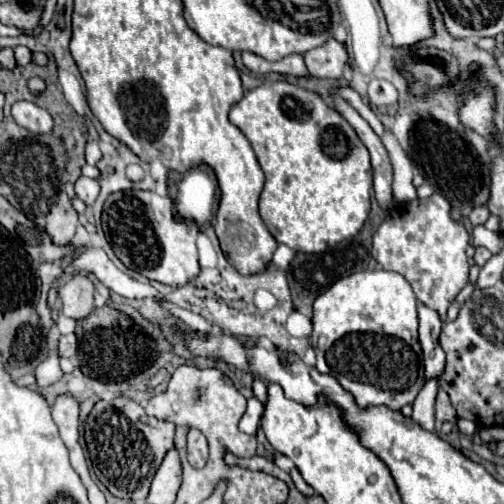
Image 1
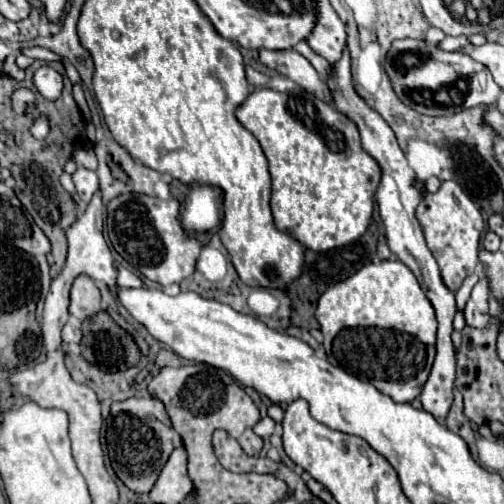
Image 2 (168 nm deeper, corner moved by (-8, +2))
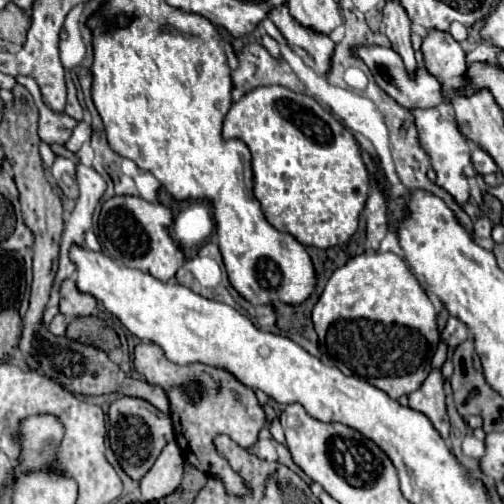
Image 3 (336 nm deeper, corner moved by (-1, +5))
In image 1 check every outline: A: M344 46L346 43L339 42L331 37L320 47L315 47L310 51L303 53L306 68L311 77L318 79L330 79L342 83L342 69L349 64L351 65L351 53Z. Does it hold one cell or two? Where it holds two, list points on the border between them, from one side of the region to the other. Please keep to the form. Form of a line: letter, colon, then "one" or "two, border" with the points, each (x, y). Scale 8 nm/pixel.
A: one

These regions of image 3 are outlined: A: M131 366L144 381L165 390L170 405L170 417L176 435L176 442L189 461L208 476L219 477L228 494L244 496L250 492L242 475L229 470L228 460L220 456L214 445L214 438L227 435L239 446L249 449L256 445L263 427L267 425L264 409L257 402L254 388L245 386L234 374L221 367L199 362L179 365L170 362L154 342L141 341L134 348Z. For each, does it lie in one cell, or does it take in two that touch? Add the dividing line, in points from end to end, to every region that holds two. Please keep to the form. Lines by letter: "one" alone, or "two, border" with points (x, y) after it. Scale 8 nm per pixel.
A: one

